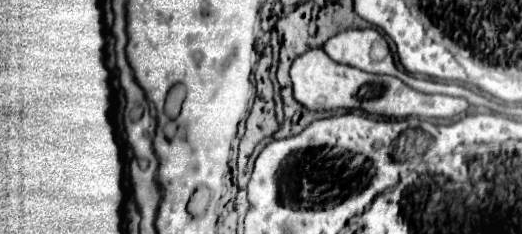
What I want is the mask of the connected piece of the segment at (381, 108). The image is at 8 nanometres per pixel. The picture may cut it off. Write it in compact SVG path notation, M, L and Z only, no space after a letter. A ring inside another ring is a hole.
M322 47L308 49L304 55L298 55L292 63L290 77L294 83L294 97L306 109L326 111L326 109L364 109L368 113L390 115L390 117L424 117L424 119L450 119L468 111L470 103L462 97L448 95L426 95L410 89L396 77L372 75L356 67L332 61Z

